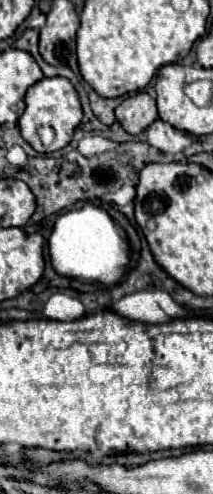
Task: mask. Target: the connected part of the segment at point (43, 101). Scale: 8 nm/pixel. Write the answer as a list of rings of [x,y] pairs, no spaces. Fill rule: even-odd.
[[[43,78],[43,80],[39,80],[37,84],[33,84],[27,90],[25,104],[27,104],[27,108],[25,108],[23,116],[19,118],[19,128],[21,128],[21,136],[33,146],[33,150],[37,150],[41,154],[47,154],[47,152],[53,152],[53,150],[61,150],[71,142],[73,132],[75,132],[75,128],[79,126],[79,122],[83,118],[83,110],[81,110],[79,94],[67,78]],[[39,126],[51,126],[55,130],[53,146],[45,148],[41,144],[41,140],[37,136]]]

